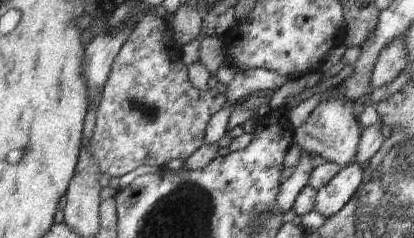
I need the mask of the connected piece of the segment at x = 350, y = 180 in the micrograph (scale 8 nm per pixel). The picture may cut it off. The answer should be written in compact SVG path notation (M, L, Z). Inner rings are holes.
M358 163L342 167L329 183L317 191L314 210L326 218L340 212L362 184L364 168Z

